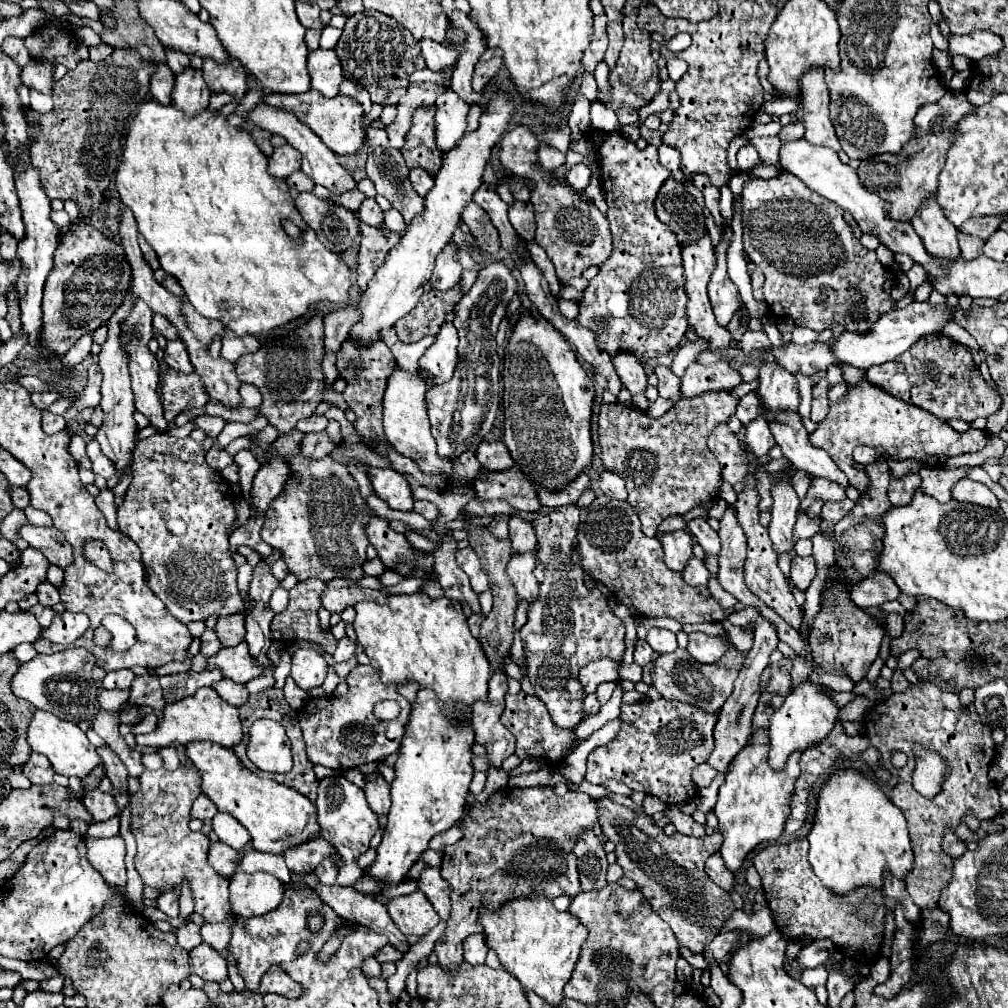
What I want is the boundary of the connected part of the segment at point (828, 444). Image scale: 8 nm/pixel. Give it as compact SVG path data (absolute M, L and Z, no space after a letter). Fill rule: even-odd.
M863 379L859 385L849 387L849 393L843 397L843 401L831 405L827 417L821 423L817 423L817 429L813 433L809 433L809 441L811 445L827 451L831 459L839 465L839 469L849 477L849 483L859 493L865 493L869 489L869 481L863 471L857 471L853 467L851 453L855 447L859 445L883 447L893 461L915 459L921 465L941 467L951 457L981 451L987 443L987 431L969 429L965 433L959 433L951 429L945 421L927 413L925 409L909 405L901 399L895 399L893 395L881 391L879 387Z

